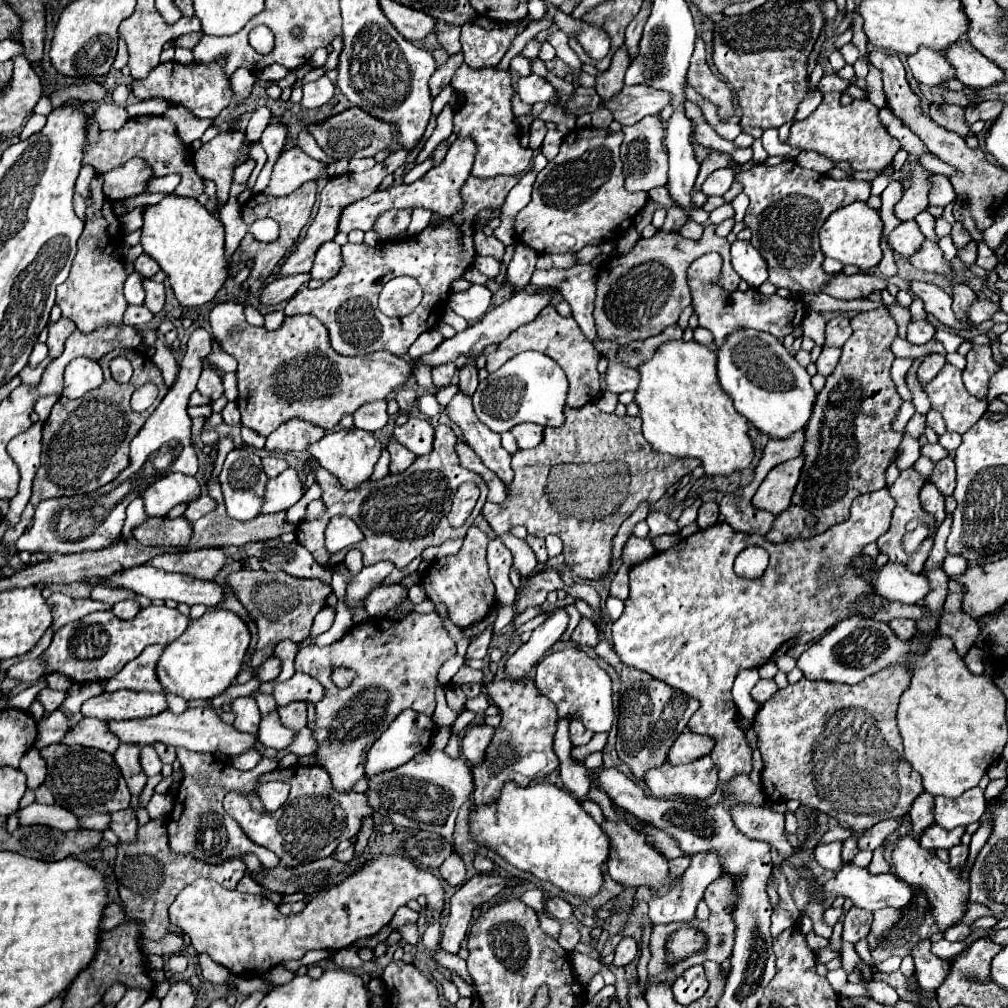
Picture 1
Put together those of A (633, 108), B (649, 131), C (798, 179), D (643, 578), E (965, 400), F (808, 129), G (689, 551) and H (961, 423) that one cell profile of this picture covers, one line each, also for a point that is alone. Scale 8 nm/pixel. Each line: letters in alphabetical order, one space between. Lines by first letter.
A
B
C
D G
E H
F

